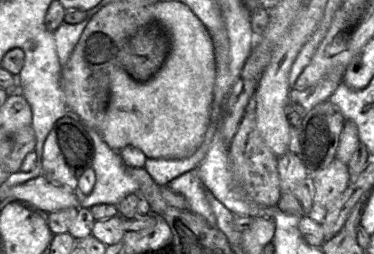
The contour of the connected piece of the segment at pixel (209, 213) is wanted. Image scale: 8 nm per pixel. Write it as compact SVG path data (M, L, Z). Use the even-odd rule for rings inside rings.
M198 169L188 171L168 183L170 189L186 198L188 209L204 217L212 226L217 227L215 214L208 202L206 189L203 186Z

